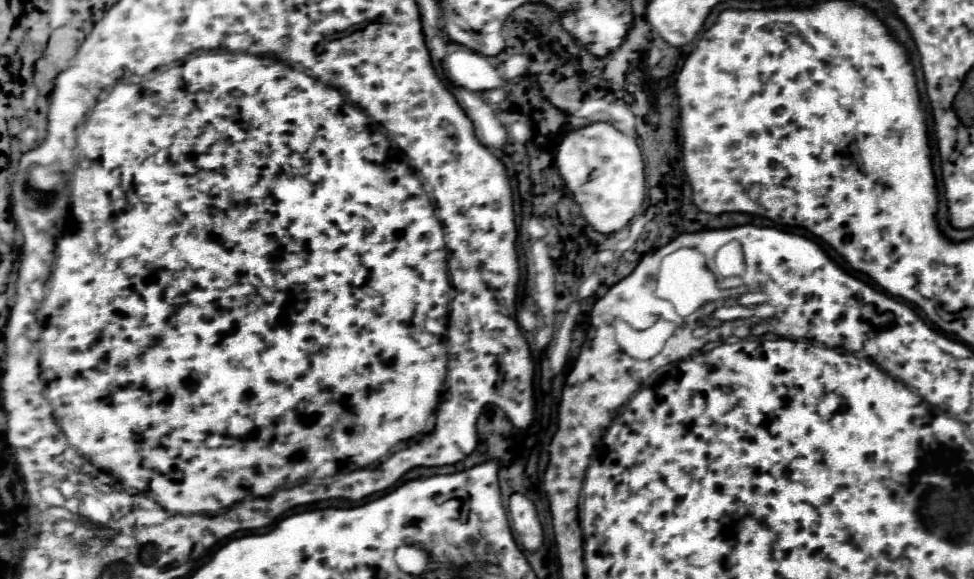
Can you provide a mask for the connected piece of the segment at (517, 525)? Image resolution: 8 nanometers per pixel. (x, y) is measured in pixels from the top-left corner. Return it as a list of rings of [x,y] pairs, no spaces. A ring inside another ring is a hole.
[[[513,494],[509,500],[509,514],[517,542],[529,552],[539,550],[543,546],[543,528],[533,502],[521,494]]]

